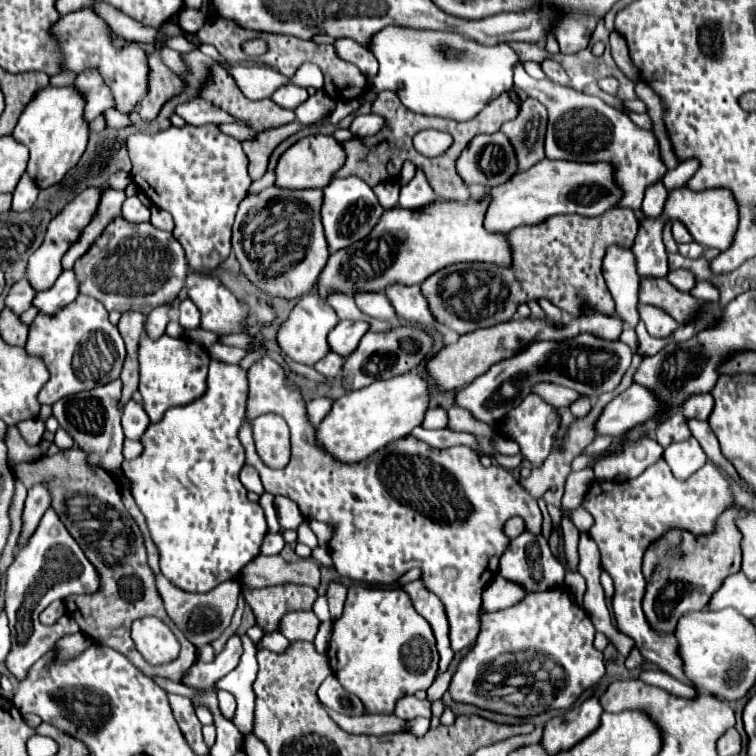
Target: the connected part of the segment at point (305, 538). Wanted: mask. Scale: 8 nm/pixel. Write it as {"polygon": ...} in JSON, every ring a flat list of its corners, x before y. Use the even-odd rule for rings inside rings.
{"polygon":[[306,521,298,527,298,543,308,545,310,549,316,549,316,547,318,547,318,537,312,533,312,529,308,527]]}

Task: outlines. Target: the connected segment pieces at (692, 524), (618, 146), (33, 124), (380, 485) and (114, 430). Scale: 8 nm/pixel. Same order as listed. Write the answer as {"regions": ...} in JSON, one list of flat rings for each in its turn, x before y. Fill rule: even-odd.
{"regions":[[[664,459,648,467,640,477,632,481,594,481,582,501,582,507,594,515,594,525,588,533,600,549,602,569,614,579,616,593,612,597,612,611,616,617,616,627,634,639,636,649,648,661,668,671,682,683,686,683,686,677,682,673,682,663,676,655,676,637,666,635,664,631,654,631,650,623,646,623,646,615,642,611,642,597,646,587,640,569,642,555,646,547,670,527,682,527,692,531,694,535,710,533,718,515,728,509,732,501,734,499,728,489,728,479,714,463,708,461,692,477,688,477,686,481,678,481,670,473,670,467,664,463]],[[522,63,514,69,514,87,522,89,528,97,538,99,548,109,550,121,546,133,546,157,578,163,610,163,614,167,614,183,618,183,624,195,616,207,630,207,632,211,638,211,646,187,650,183,658,183,668,171,662,161,656,135,634,125,628,113,606,105,598,97,578,93,572,87,536,81,524,71]],[[46,87,42,89,20,115,12,137,30,149,26,173,38,183,40,189,60,183,64,175,76,167,88,143,88,123,82,119,84,99,76,89]],[[262,357,260,361,256,361,250,369,248,369,248,385,250,385,250,393,248,393,248,401,246,401,246,419,238,431,238,437,246,449,246,463,250,463,258,473,260,473,260,479,262,479,262,485,268,493,272,495,284,495,288,499,294,499,302,511,302,515,306,519,316,519,316,521,322,521,326,525,332,527,332,539,328,543,328,549,330,549,330,555,332,555,332,561,334,561,334,567,336,571,342,575,342,577,348,577,348,579,356,579,356,581,366,581,366,583,394,583,402,573,406,573,408,569,412,567,418,567,422,571,422,581,426,583,426,589,434,591,434,595,438,595,438,599,442,601,444,609,446,609,446,617,448,617,448,623,450,623,450,641,452,641,452,651,462,651,466,649,468,645,472,645,478,637,478,631,480,631,480,595,486,587,486,583,492,579,492,575,498,573,498,563,500,563,500,557,502,553,506,551,506,547,510,545,510,537,504,533,504,523,510,519,510,517,522,517,524,519,524,525,526,525,526,531,534,531,538,535,538,525,542,523,542,517,540,517,540,507,538,507,538,501,524,489,524,485,506,469,502,469,498,463,492,463,490,467,484,467,476,455,476,451,472,451,470,447,448,447,448,449,432,449,430,445,414,439,414,437,406,437,406,439,400,439,396,443,390,443,390,447,374,453,370,459,362,461,362,463,356,463,356,465,342,465,334,459,330,459,326,453,318,451,318,447,314,447,314,431,316,427,312,427,306,419,306,403,302,401,300,397,300,391,296,389,296,385,286,379,286,373,284,369,270,357],[264,413,276,413,280,417,286,419,286,423,290,425,290,435,292,435,292,457,290,457,290,463,284,467,284,469,270,469,256,453,256,447,254,447,254,439,252,439,252,419,256,419,258,415,264,415]],[[116,379,98,389,64,397,52,405,52,415,58,419,60,427,76,441,76,447,82,447,82,451,86,451,88,467,120,467,120,463,124,461,120,395,122,395,122,381]]]}

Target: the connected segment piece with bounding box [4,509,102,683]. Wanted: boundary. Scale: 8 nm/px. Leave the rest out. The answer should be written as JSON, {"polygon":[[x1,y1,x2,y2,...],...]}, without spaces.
{"polygon":[[48,509,28,541,28,545,16,553,14,563,6,571,6,615,12,631,12,649,6,657,8,671,20,679,26,679,26,671,38,661,50,647,54,647,52,635,38,635,38,615,52,601,64,601,68,595,94,595,102,587,102,579,96,567,86,559,80,545,62,525,58,515]]}

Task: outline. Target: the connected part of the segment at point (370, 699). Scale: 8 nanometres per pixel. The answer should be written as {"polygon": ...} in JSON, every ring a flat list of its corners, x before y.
{"polygon":[[350,585,344,613,334,621,334,633,326,655,330,659,332,673,346,691,354,693,364,703,366,715,394,713,396,703,402,697,414,695,416,691,426,691,438,673,438,651,432,629,428,621,414,611,408,595,402,589,372,589,364,585]]}

